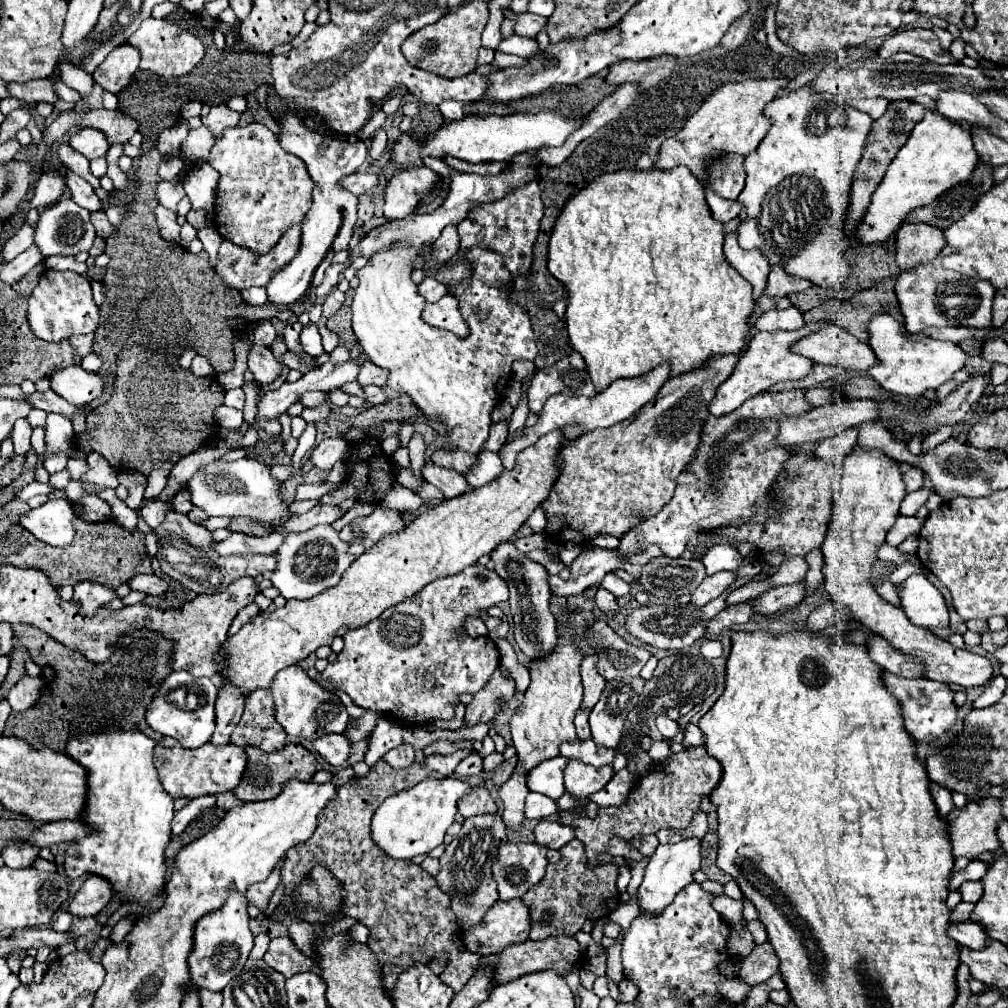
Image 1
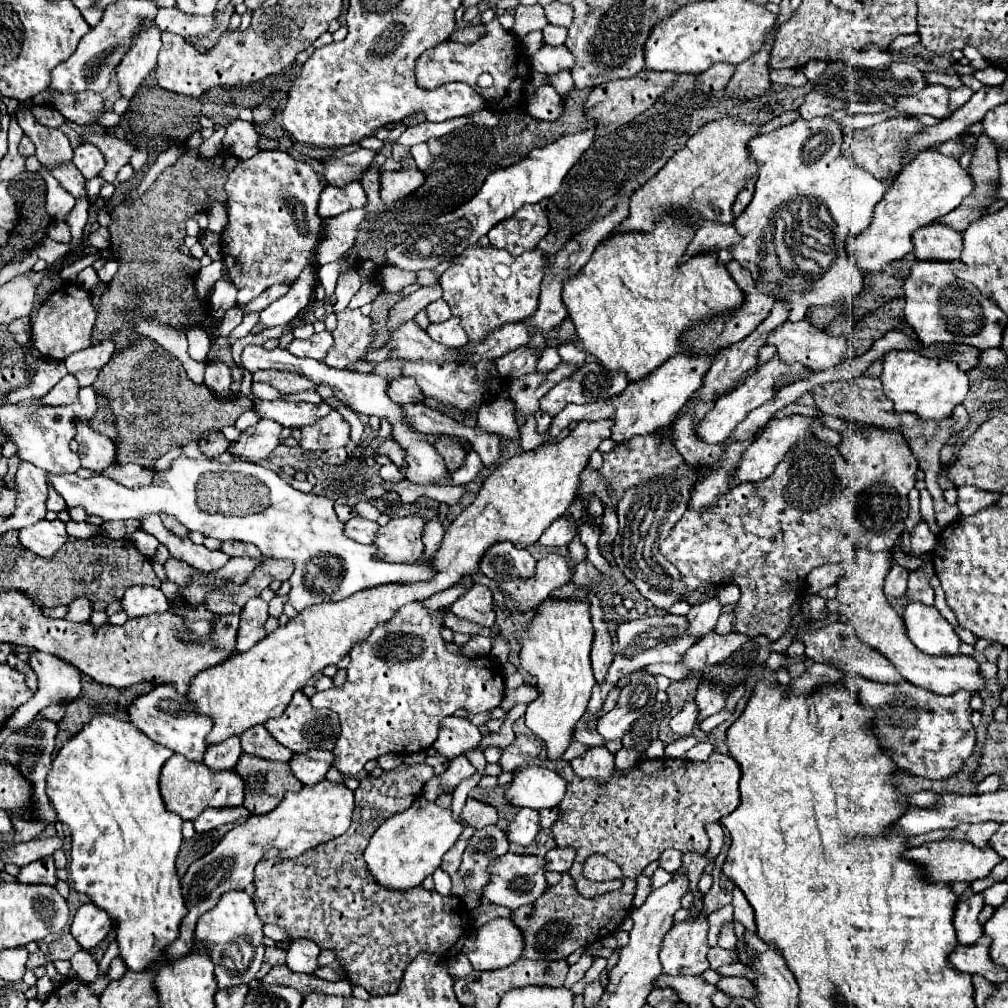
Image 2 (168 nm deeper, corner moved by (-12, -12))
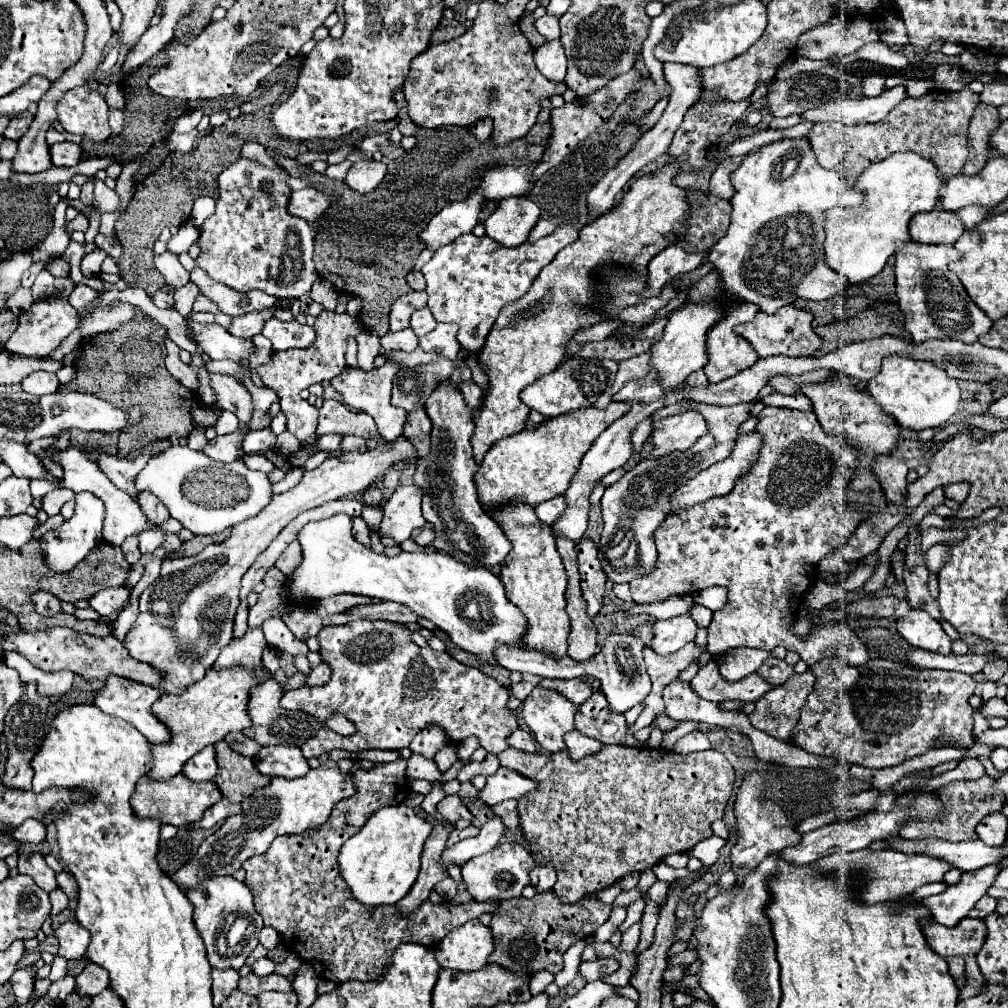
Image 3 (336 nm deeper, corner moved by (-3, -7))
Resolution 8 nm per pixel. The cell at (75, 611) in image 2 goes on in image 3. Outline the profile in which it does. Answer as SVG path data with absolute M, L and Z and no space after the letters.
M35 592L31 596L31 602L35 606L35 612L41 616L55 616L61 612L59 608L59 598L49 594L49 592Z

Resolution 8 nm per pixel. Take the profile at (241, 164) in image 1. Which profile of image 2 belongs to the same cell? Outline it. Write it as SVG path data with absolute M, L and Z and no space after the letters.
M258 151L254 157L240 161L230 171L230 181L226 181L226 209L228 209L228 225L222 231L222 255L226 265L228 279L238 287L238 303L246 305L256 299L270 285L280 281L296 281L308 263L310 253L318 245L318 237L322 231L324 219L318 217L318 201L324 183L320 175L302 161L296 161L292 155L284 151Z

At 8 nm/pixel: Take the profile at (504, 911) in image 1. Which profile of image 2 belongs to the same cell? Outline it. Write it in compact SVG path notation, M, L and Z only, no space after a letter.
M500 917L478 927L474 935L464 941L462 949L478 971L508 967L522 957L522 951L524 935L510 917Z

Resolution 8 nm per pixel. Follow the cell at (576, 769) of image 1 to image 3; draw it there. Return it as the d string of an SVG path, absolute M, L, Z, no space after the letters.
M571 730L565 734L565 744L567 744L567 750L571 754L573 760L581 760L583 756L589 756L589 754L597 754L603 744L595 738L589 738L585 734L581 734L579 730Z

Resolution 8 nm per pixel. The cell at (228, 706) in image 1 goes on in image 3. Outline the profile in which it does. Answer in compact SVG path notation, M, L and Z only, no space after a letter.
M213 746L203 748L191 760L187 760L187 764L183 768L183 776L187 776L193 782L213 780L215 772L217 772L217 764L215 764L215 750L213 750Z

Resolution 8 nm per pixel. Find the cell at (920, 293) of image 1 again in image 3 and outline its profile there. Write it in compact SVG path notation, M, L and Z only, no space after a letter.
M919 242L899 244L895 250L895 288L899 308L905 314L905 328L913 336L913 342L923 342L929 338L959 338L971 344L993 326L983 310L975 302L969 302L969 296L957 274L947 270L947 264L943 266L945 258L953 258L953 250L955 246Z

